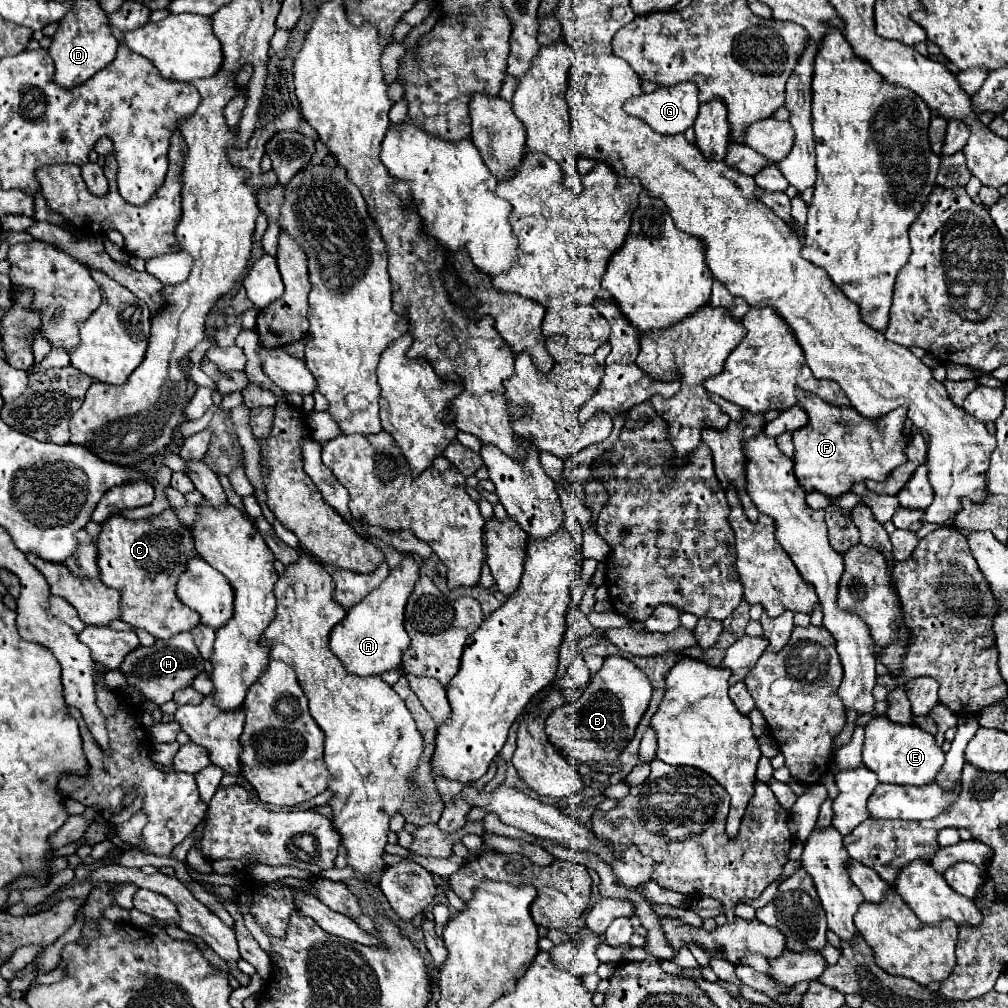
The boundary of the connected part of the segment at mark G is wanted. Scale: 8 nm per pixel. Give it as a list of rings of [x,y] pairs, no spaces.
[[[679,82],[671,88],[659,88],[651,94],[631,98],[625,104],[625,110],[631,116],[637,116],[643,122],[647,122],[655,132],[665,134],[665,136],[673,136],[673,134],[683,134],[687,128],[693,126],[697,112],[699,112],[699,98],[697,96],[699,96],[699,92],[697,92],[697,86],[693,82]]]

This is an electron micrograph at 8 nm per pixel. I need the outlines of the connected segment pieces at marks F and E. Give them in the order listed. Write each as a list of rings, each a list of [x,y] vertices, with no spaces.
[[[799,390],[799,404],[809,414],[809,426],[793,432],[793,462],[795,462],[795,478],[805,492],[821,492],[829,500],[835,500],[847,494],[853,484],[865,480],[885,480],[895,468],[899,468],[905,456],[905,412],[897,408],[877,422],[857,416],[853,408],[835,408],[823,402],[819,396]]]
[[[885,716],[873,718],[865,728],[863,744],[863,766],[877,774],[879,782],[885,784],[911,784],[925,786],[935,780],[935,774],[945,762],[945,752],[935,744],[935,738],[917,726],[891,724]]]

